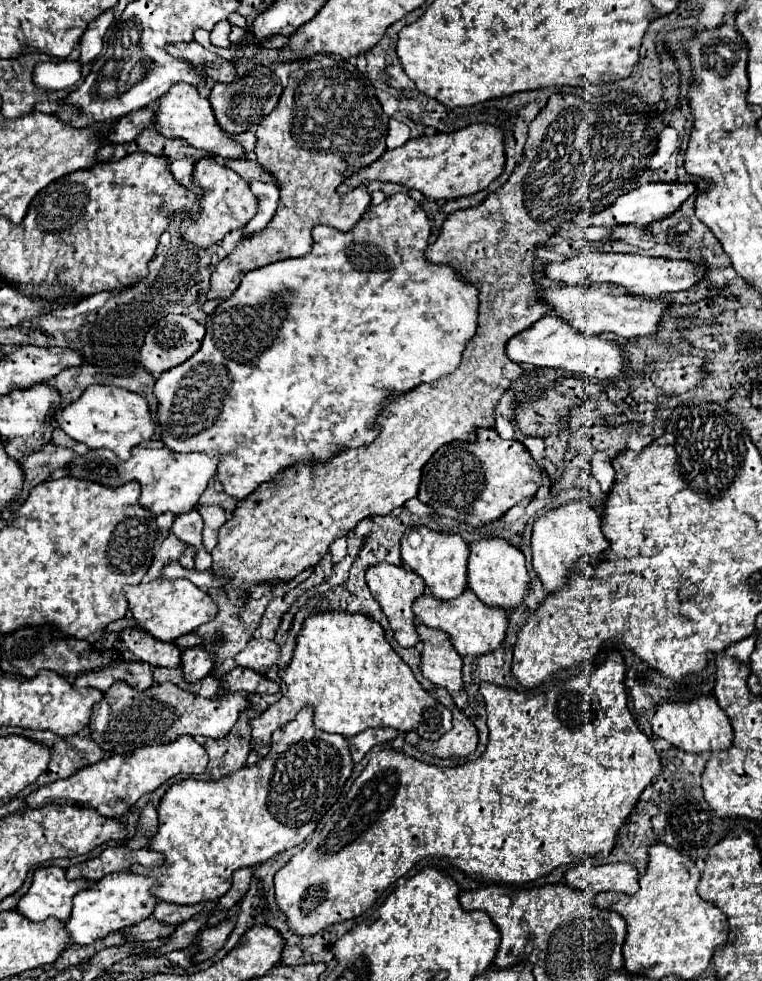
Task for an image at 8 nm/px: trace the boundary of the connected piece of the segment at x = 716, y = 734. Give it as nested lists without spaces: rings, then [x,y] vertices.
[[[695,696],[691,702],[661,700],[657,704],[657,712],[651,720],[651,728],[657,736],[665,738],[673,746],[677,746],[685,752],[693,752],[693,754],[725,750],[733,742],[733,728],[729,724],[727,714],[717,704],[715,696]]]

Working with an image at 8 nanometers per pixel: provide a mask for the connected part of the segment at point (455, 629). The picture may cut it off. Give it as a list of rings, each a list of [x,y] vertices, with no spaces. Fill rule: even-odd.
[[[469,588],[453,600],[439,600],[423,594],[413,602],[413,612],[421,624],[447,632],[461,656],[481,656],[493,652],[503,642],[507,632],[507,612],[499,606],[483,604]]]

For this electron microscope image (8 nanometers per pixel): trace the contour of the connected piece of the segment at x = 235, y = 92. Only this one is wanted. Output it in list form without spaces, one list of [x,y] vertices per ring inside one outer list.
[[[255,66],[253,72],[235,78],[231,84],[213,84],[211,94],[209,94],[209,102],[213,106],[213,112],[215,112],[219,126],[227,134],[241,134],[241,132],[255,130],[257,124],[269,112],[273,112],[273,108],[279,102],[281,92],[283,92],[281,80],[275,76],[273,70],[267,66]]]

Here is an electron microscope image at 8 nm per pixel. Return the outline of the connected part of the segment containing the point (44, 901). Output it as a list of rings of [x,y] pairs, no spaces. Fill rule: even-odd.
[[[41,866],[35,870],[33,884],[29,892],[19,900],[17,910],[33,922],[43,922],[49,916],[67,922],[73,896],[85,888],[87,880],[67,880],[63,868]]]

